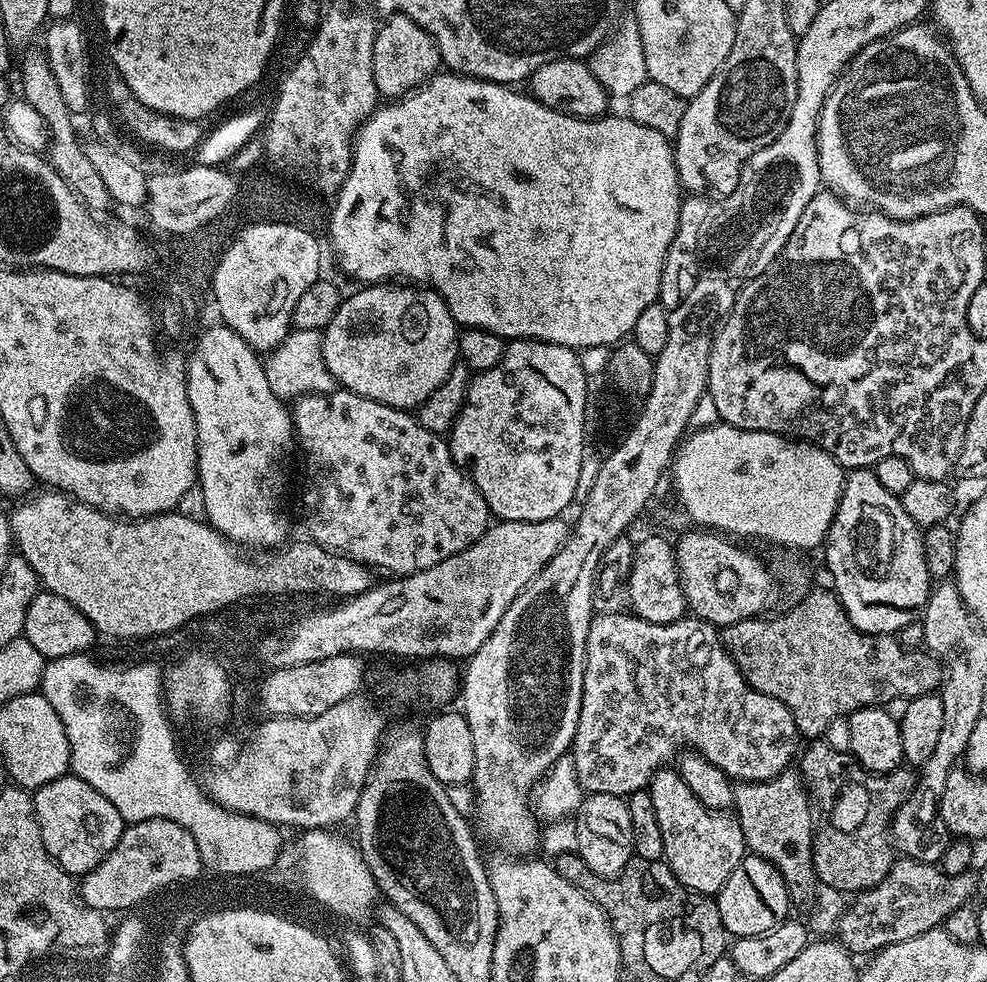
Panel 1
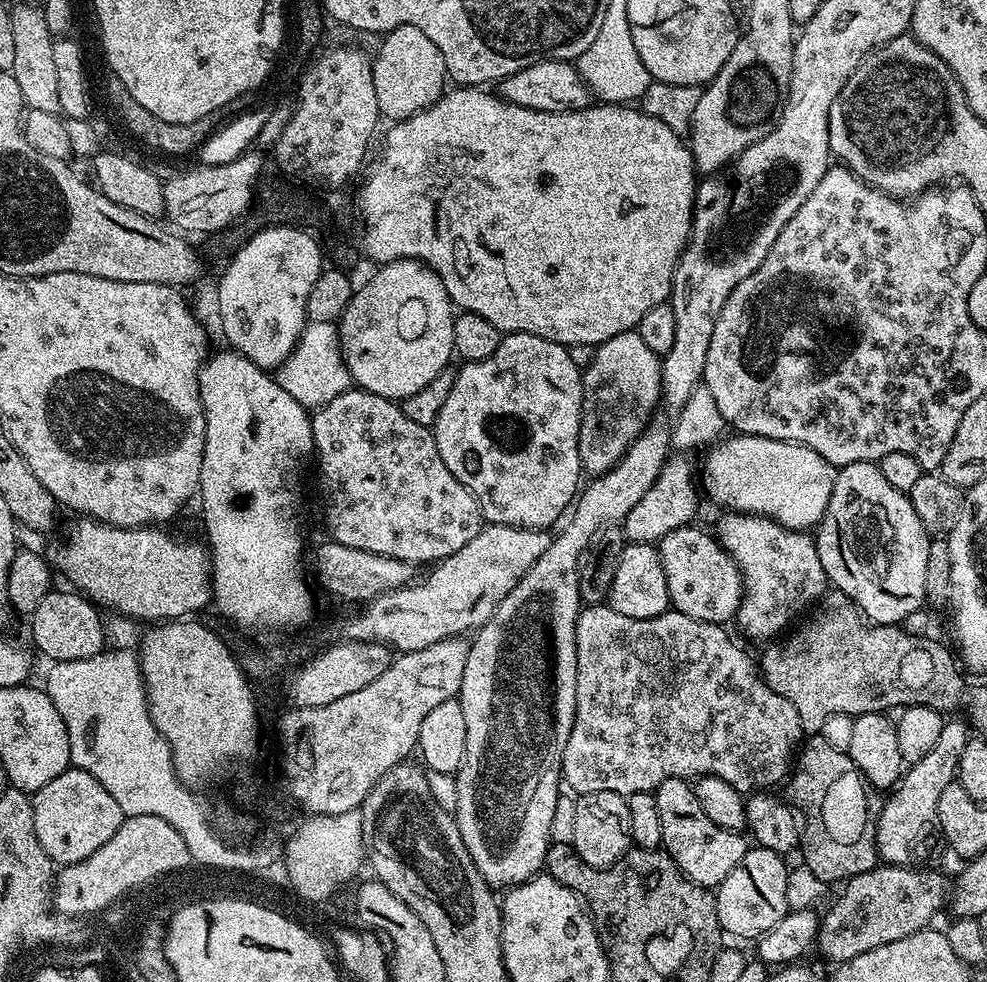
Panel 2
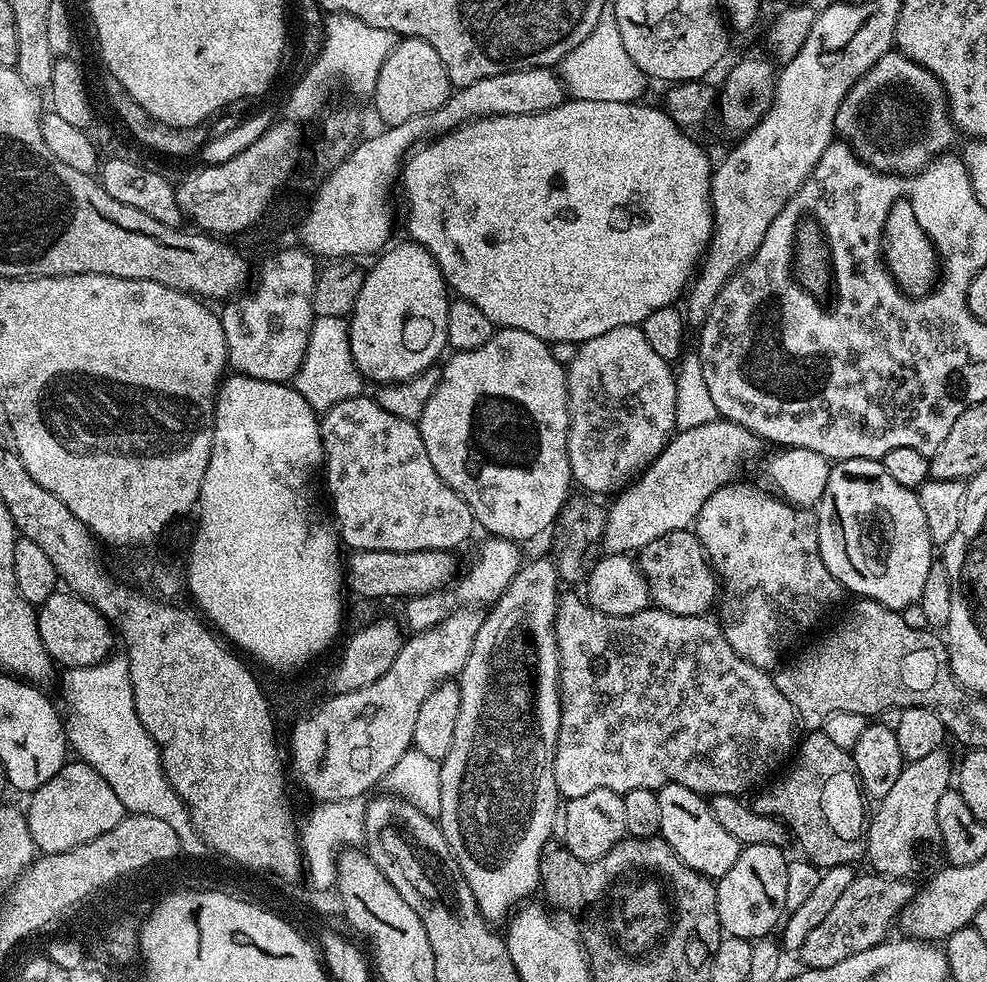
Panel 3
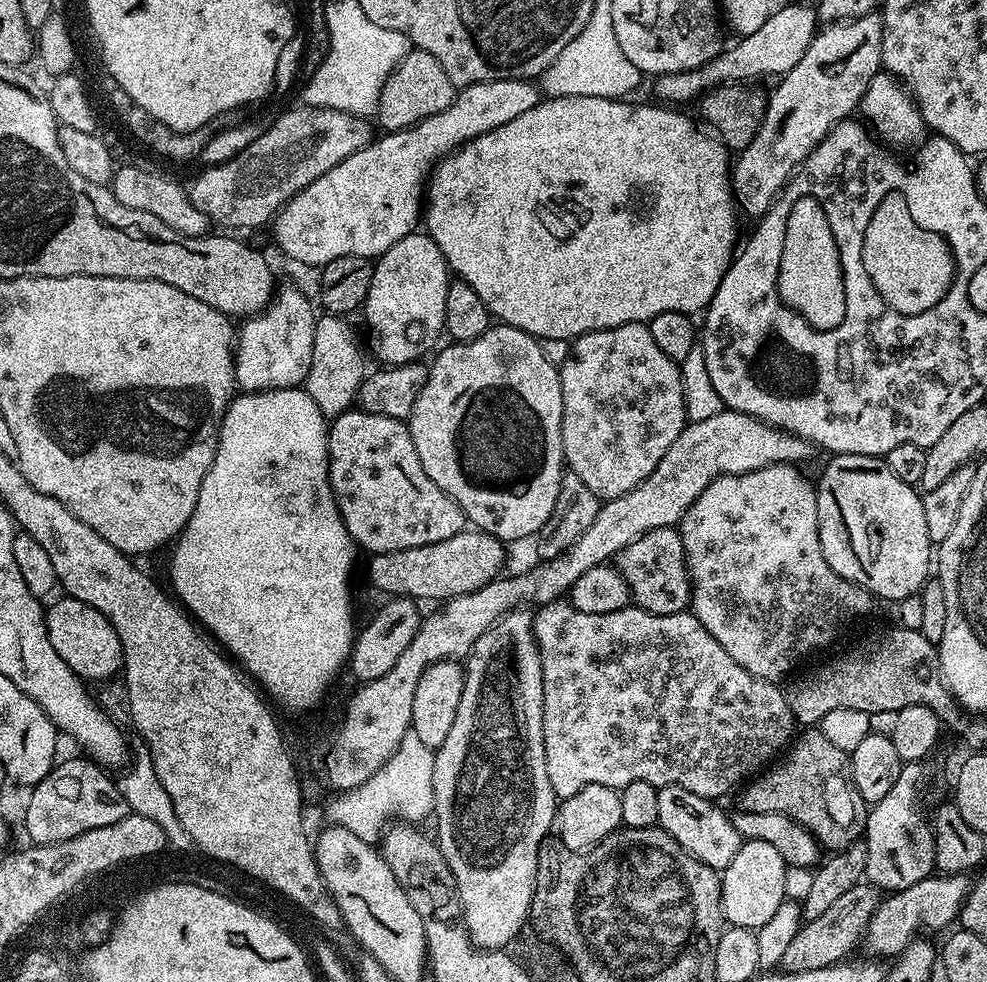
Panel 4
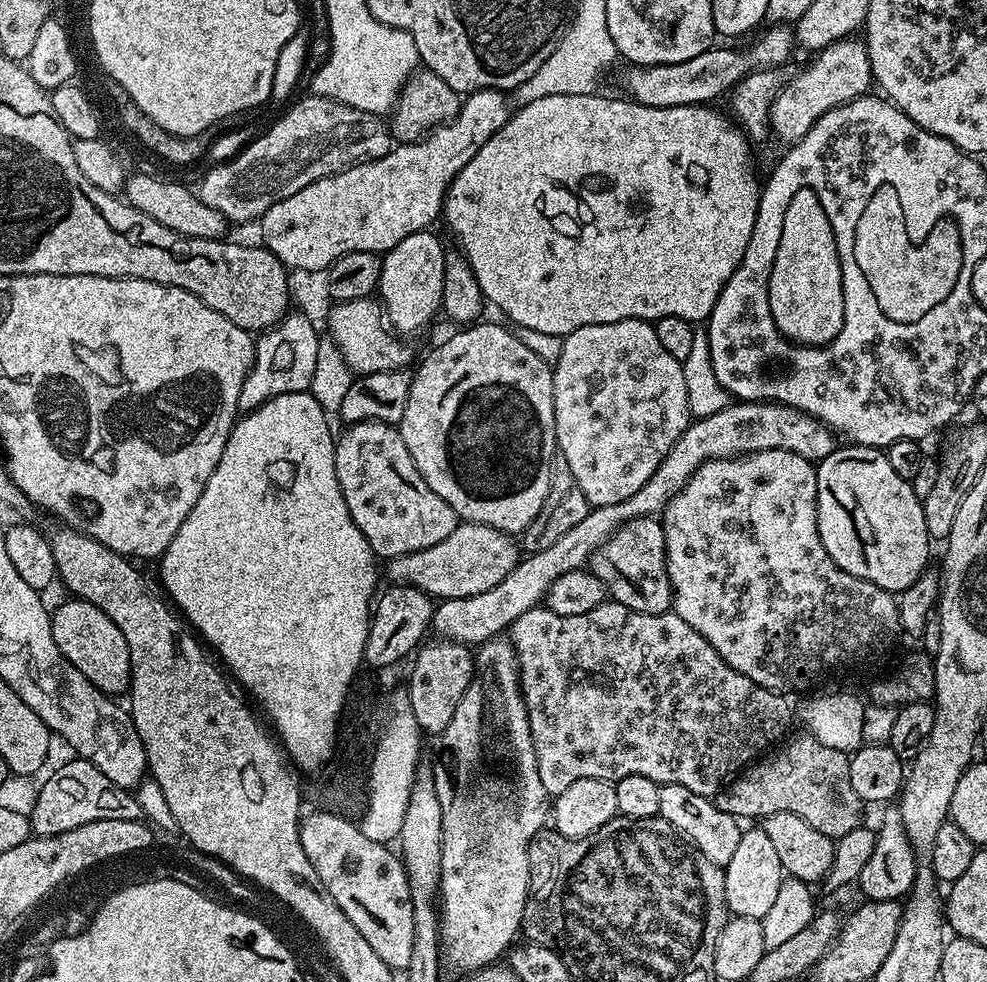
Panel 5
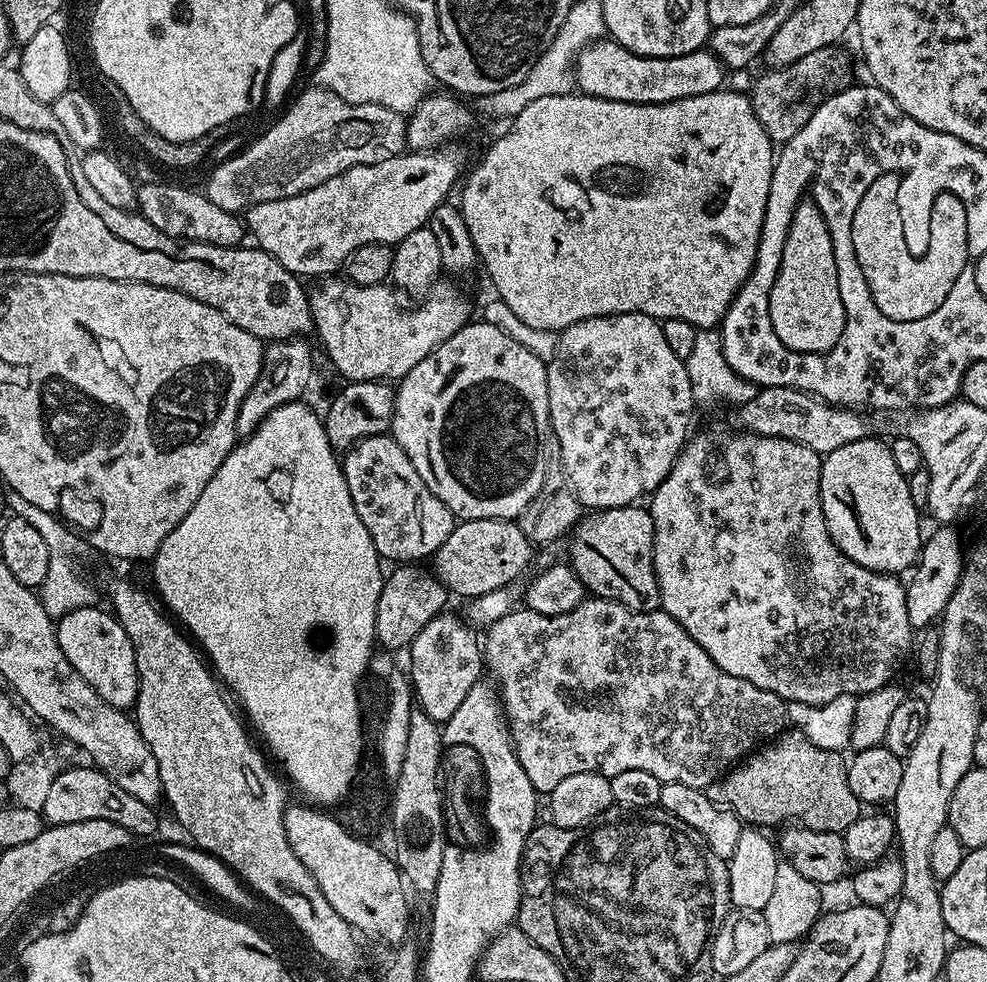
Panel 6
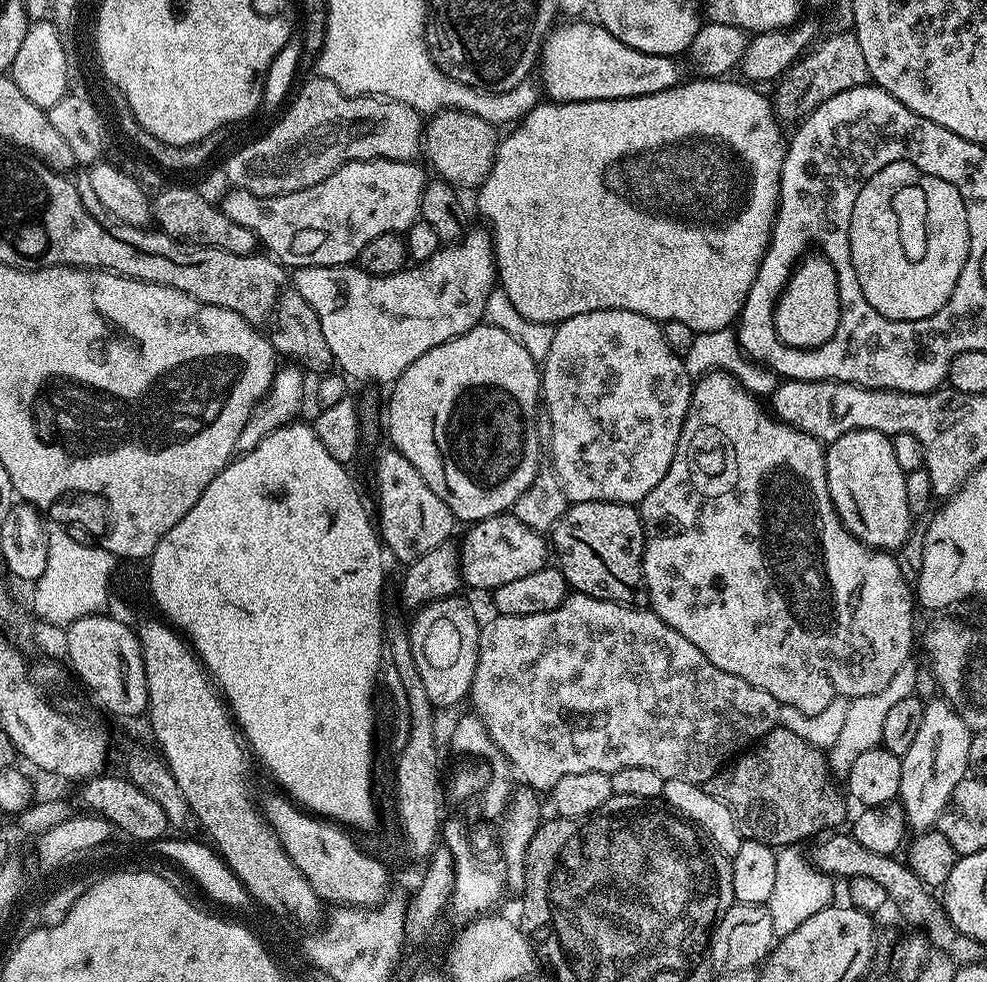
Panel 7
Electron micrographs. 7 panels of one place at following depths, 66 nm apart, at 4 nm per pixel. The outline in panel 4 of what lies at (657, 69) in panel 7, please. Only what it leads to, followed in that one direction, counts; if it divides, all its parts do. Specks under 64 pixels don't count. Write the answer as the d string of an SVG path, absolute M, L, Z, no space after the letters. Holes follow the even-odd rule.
M790 4L784 6L776 11L776 9L769 13L769 16L754 32L748 36L741 37L736 44L728 49L723 49L718 55L711 59L710 62L704 63L702 67L695 68L688 71L676 71L670 74L659 76L655 79L656 94L658 97L664 99L668 104L675 104L674 102L686 102L693 98L704 95L708 91L712 91L713 88L723 87L729 83L750 82L752 78L758 78L764 76L783 76L792 70L796 64L800 61L804 52L809 48L814 35L818 30L818 12L817 9L806 4Z

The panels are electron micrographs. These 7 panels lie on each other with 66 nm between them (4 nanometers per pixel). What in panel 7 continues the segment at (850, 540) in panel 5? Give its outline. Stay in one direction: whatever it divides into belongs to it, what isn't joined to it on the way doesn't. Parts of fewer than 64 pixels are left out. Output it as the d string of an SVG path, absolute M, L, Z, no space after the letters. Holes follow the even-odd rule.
M850 430L827 445L824 457L826 486L848 533L868 548L895 553L907 542L914 515L907 508L906 473L894 458L892 437L878 430Z

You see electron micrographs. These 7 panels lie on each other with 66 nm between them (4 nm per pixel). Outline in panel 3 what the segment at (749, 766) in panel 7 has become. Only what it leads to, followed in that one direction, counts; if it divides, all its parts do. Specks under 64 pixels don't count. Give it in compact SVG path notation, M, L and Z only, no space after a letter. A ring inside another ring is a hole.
M812 730L807 735L805 740L803 737L799 741L787 765L788 773L781 780L773 779L767 786L761 787L755 793L756 801L751 801L750 807L753 812L784 821L789 833L808 855L809 862L817 864L817 869L852 864L861 857L858 846L851 844L854 835L852 784L854 788L856 780L851 751L834 746L834 742L830 742L822 730Z

